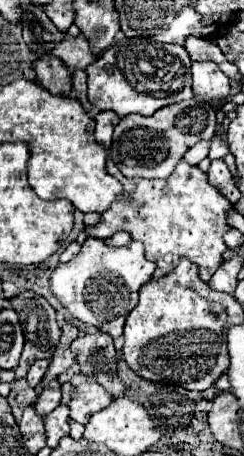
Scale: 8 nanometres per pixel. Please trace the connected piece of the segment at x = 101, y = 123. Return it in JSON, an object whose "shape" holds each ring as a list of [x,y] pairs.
{"shape":[[[106,110],[106,112],[96,112],[94,120],[96,120],[96,132],[94,132],[94,136],[96,136],[96,140],[100,144],[104,144],[108,148],[110,142],[112,142],[112,132],[114,132],[116,124],[120,122],[120,118],[118,118],[116,112]]]}

